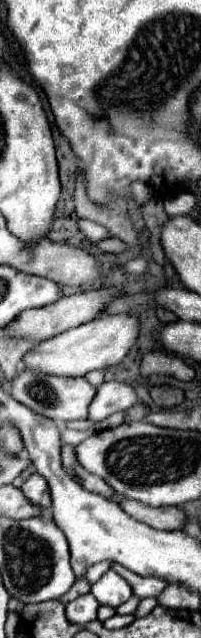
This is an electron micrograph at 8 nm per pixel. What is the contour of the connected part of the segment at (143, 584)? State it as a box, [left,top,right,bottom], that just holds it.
[112,565,166,599]

